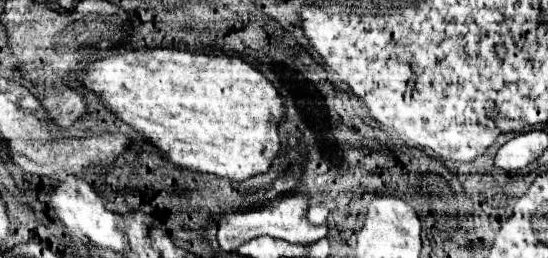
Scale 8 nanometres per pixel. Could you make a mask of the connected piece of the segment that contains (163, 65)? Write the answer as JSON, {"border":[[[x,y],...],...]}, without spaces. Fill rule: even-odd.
{"border":[[[152,48],[146,52],[130,50],[90,62],[80,76],[80,84],[86,90],[92,90],[106,110],[140,132],[164,160],[170,160],[174,166],[184,170],[214,174],[230,180],[246,180],[268,172],[274,156],[278,156],[278,122],[282,118],[284,100],[266,76],[242,58],[192,54],[174,48]]]}

